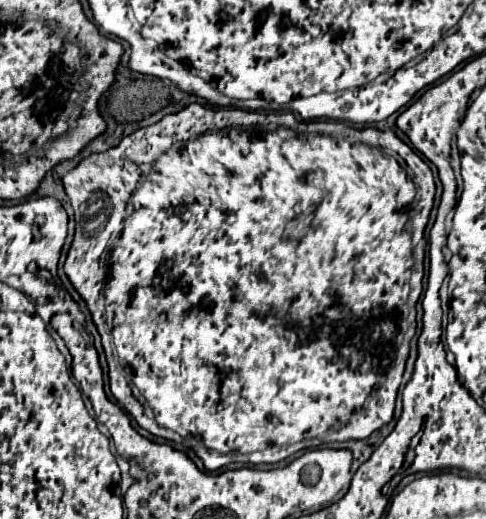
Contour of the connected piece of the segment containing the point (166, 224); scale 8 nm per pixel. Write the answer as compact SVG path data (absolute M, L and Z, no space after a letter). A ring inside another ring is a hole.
M194 102L178 114L164 116L154 126L140 128L134 134L122 138L116 148L84 158L74 170L70 170L62 178L62 182L72 202L72 208L76 210L76 234L64 262L64 272L76 292L88 304L92 322L102 336L102 346L106 350L106 360L110 368L110 390L114 398L118 400L118 404L124 406L128 414L134 416L134 420L144 430L154 436L184 444L186 448L196 452L206 470L218 470L230 462L276 464L290 454L312 446L364 440L392 420L394 402L410 352L410 340L416 330L416 304L422 293L424 276L424 230L436 196L432 168L394 132L382 132L369 125L359 130L333 120L306 122L298 120L292 112L262 114L238 108L212 110L206 104ZM82 190L90 190L86 216L82 216ZM110 238L114 238L114 266L110 266ZM350 324L362 330L358 338L350 338L350 330L354 330L354 326ZM338 342L342 342L342 350L346 350L346 358L342 358L342 368L338 368Z

